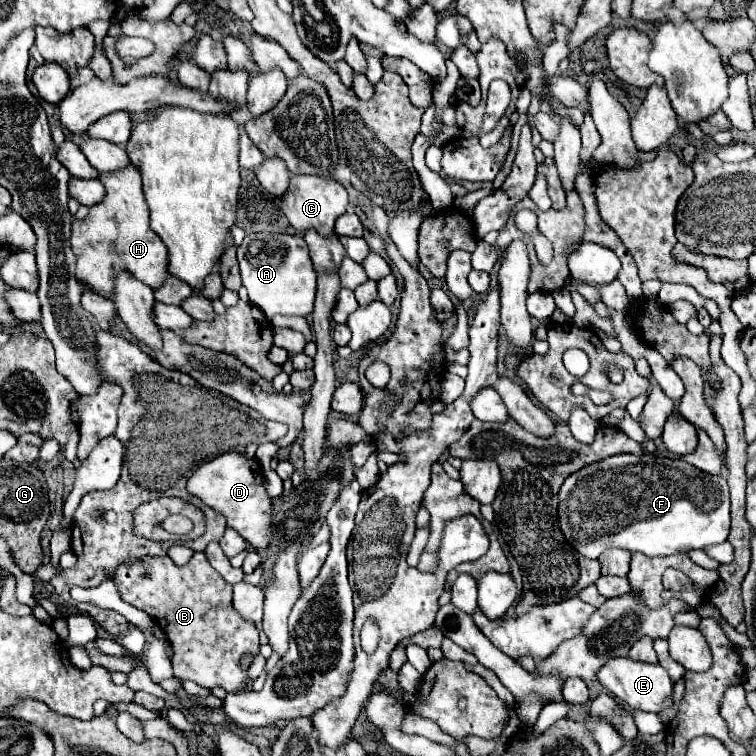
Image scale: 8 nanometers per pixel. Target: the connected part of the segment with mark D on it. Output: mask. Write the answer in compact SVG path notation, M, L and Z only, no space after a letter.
M223 453L203 465L199 465L187 481L187 491L199 497L207 507L215 509L215 513L223 515L227 527L235 529L253 549L265 549L273 541L273 499L267 495L263 485L263 471L255 459L247 459L241 453Z

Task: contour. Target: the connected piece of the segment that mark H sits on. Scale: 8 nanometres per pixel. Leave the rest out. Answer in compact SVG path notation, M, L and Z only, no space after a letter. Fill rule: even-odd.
M135 165L117 173L99 175L105 185L105 201L91 207L83 221L73 219L71 247L77 255L77 271L81 283L89 285L91 291L109 299L115 289L115 277L121 271L131 273L135 279L151 287L153 291L163 287L167 281L167 247L157 233L149 227L149 209L141 189L141 175Z

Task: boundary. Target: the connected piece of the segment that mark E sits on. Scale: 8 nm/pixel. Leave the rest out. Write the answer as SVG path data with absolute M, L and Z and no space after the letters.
M613 657L613 661L607 661L599 669L599 683L609 693L613 693L617 699L621 699L623 703L627 703L631 709L659 713L661 709L665 709L665 707L671 705L673 683L671 683L667 671L659 663L651 665L651 663L631 661L629 657Z

